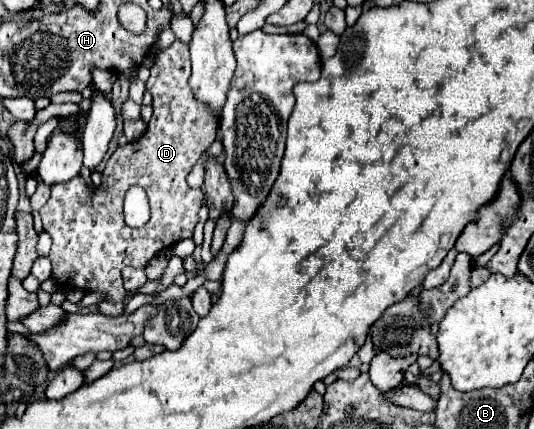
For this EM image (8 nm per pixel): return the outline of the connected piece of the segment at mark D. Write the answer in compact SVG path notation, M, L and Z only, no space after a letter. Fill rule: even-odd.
M176 40L168 50L164 50L156 58L150 72L152 74L146 82L146 90L154 98L154 104L152 104L154 114L152 114L146 134L136 142L128 142L128 144L116 148L116 152L112 154L112 158L108 160L106 168L102 172L102 184L98 188L88 190L82 176L76 176L70 182L56 184L52 188L50 200L40 210L44 230L52 236L52 250L50 250L52 278L64 288L76 288L82 292L102 292L102 294L106 294L108 302L124 302L128 296L122 286L124 268L142 268L144 270L154 254L170 248L180 238L192 238L194 226L198 222L198 210L204 204L204 192L200 188L190 188L186 184L186 176L192 170L192 166L198 162L202 152L214 142L216 130L218 130L216 120L212 120L212 116L208 116L208 108L202 108L202 104L196 104L192 90L188 88L190 56L188 56L186 44L180 44ZM134 184L138 184L146 190L150 208L152 208L152 216L142 228L130 228L122 216L124 194Z

